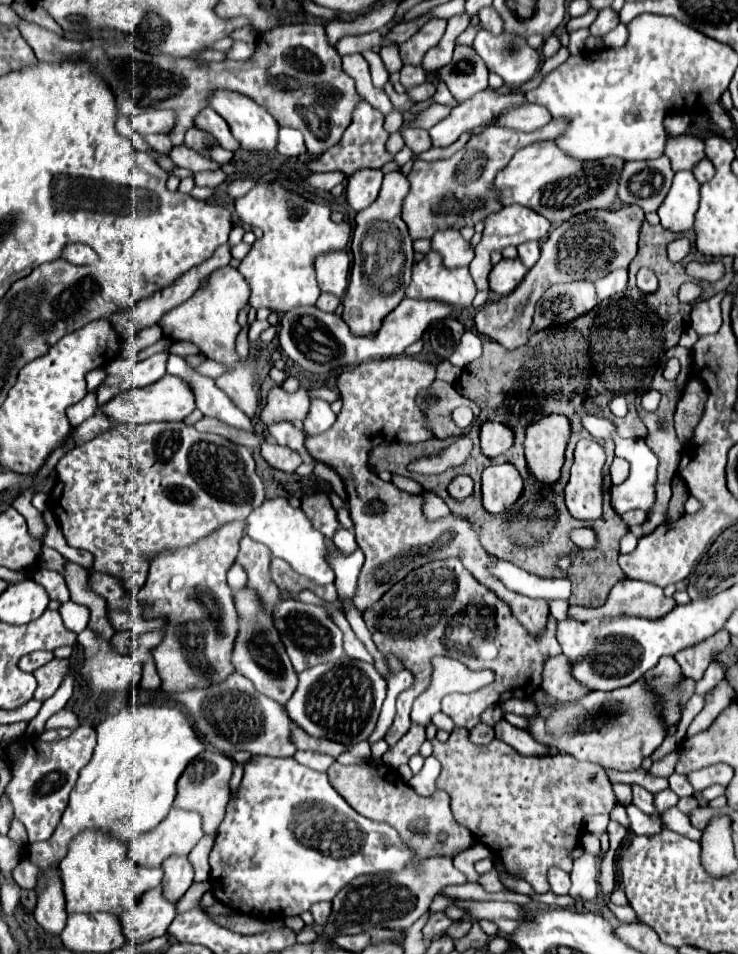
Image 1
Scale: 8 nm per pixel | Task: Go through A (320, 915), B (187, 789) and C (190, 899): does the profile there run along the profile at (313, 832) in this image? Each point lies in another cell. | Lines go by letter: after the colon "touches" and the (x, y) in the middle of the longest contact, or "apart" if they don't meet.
A: touches (319, 902)
B: touches (224, 813)
C: touches (211, 884)

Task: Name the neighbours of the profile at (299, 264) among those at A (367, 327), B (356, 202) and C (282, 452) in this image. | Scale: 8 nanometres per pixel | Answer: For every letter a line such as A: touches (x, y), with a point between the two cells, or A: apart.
A: touches (351, 233)
B: apart
C: apart

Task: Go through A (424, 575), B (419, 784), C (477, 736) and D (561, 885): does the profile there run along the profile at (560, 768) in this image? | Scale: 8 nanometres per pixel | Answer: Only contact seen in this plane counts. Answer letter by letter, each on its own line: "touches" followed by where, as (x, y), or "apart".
A: touches (462, 727)
B: touches (440, 769)
C: touches (476, 743)
D: touches (547, 872)

